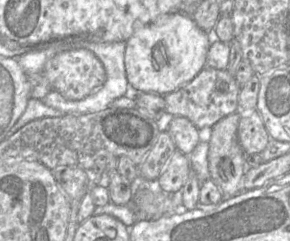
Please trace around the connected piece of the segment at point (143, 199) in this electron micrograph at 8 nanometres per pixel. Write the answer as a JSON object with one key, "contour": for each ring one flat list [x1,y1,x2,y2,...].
{"contour":[[140,188,134,192,131,203,138,220,156,221,164,215,186,212,181,198,181,190,173,194]]}

